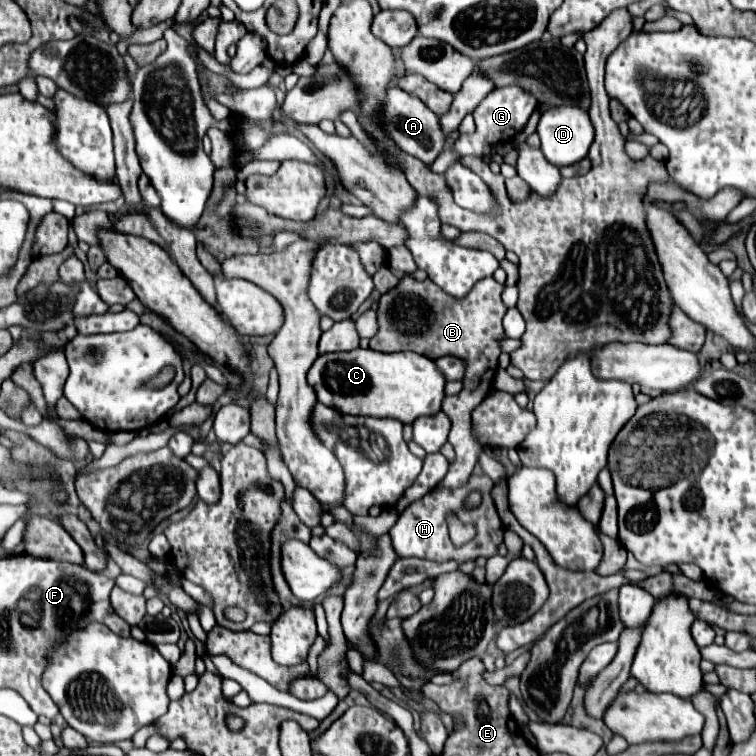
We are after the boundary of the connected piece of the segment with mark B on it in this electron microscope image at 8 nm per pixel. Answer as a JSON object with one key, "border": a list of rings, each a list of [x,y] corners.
{"border":[[[405,274],[397,288],[383,294],[377,308],[379,332],[371,338],[371,348],[379,352],[399,352],[413,350],[429,358],[455,356],[465,362],[466,371],[463,377],[463,390],[455,396],[443,400],[443,412],[451,418],[453,428],[449,442],[455,448],[455,462],[449,466],[447,476],[441,480],[439,488],[457,488],[463,486],[481,454],[473,434],[471,434],[471,416],[469,412],[487,398],[493,388],[497,358],[501,354],[501,340],[507,338],[501,320],[507,312],[507,306],[501,300],[503,286],[495,278],[479,280],[465,298],[453,298],[451,294],[439,290],[431,280],[417,282]]]}

